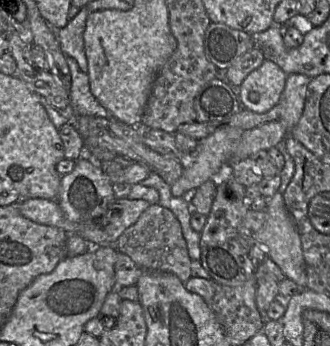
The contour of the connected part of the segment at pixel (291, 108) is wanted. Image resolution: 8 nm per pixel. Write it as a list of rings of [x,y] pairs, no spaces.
[[[299,73],[288,74],[285,88],[280,97],[282,107],[281,120],[290,132],[299,122],[304,104],[306,91],[311,78]]]

